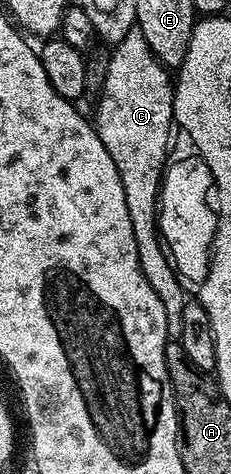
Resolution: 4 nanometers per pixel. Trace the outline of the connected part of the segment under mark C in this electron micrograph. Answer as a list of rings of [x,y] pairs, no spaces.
[[[135,24],[132,30],[124,36],[124,40],[113,47],[110,52],[108,72],[105,74],[105,82],[102,92],[97,97],[95,116],[92,123],[98,130],[100,142],[112,154],[112,162],[116,162],[116,170],[120,170],[120,182],[124,182],[124,202],[128,202],[128,218],[132,218],[132,230],[136,238],[136,246],[140,254],[140,270],[144,270],[144,278],[148,278],[148,286],[156,290],[156,298],[164,302],[166,311],[166,335],[171,341],[180,341],[180,318],[188,299],[183,281],[180,279],[171,263],[171,258],[164,247],[163,239],[158,229],[158,202],[159,185],[162,182],[163,169],[168,163],[168,155],[172,148],[172,130],[170,124],[175,123],[174,118],[174,87],[169,69],[163,67],[151,48],[144,41],[143,32]]]

